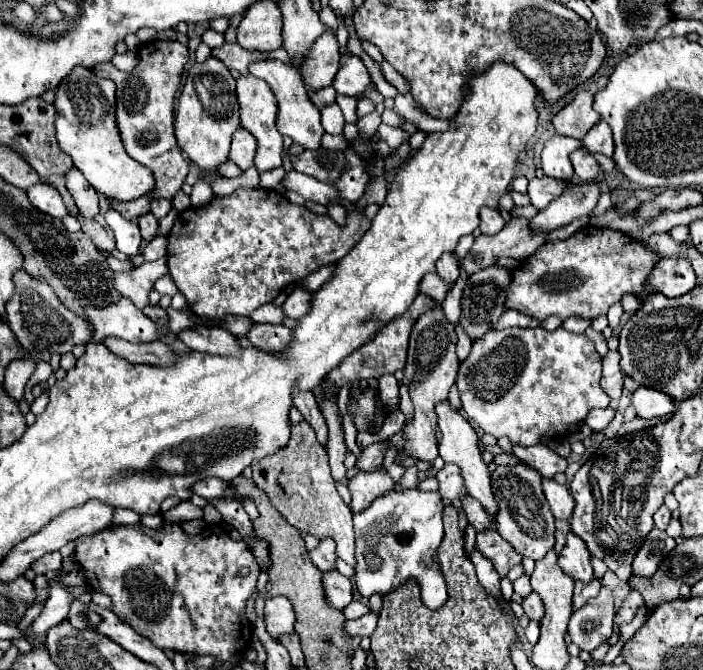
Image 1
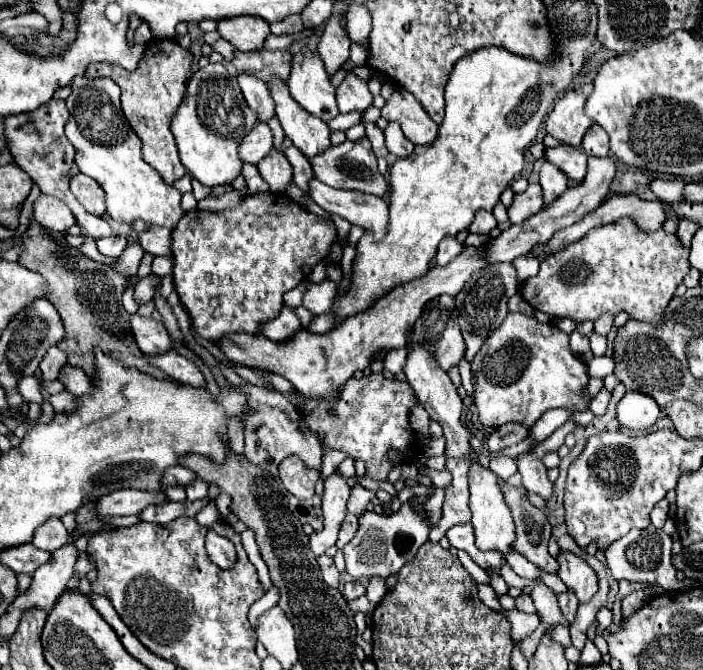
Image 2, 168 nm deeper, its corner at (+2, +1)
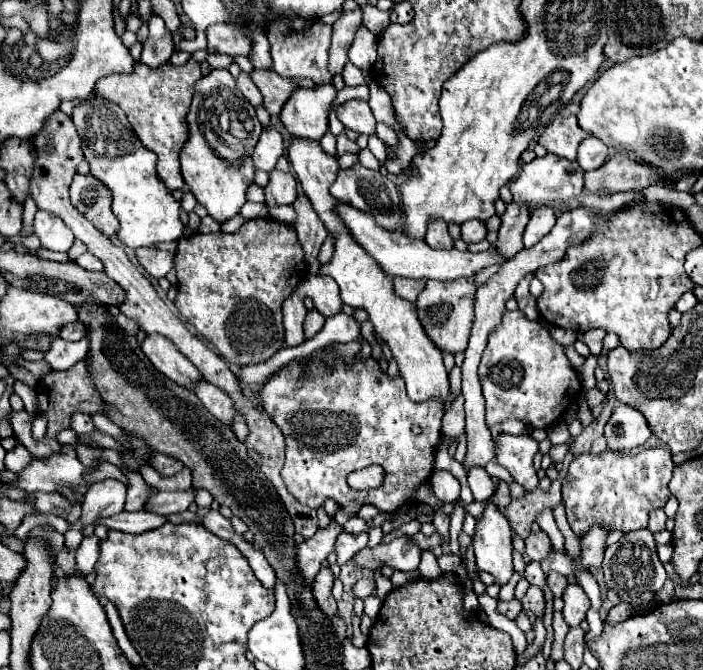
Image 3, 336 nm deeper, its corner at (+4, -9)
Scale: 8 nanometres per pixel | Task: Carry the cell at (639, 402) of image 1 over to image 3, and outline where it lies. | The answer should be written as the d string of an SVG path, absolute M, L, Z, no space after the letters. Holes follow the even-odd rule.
M621 404L619 408L613 410L609 422L605 424L605 438L609 450L633 450L639 448L647 442L651 436L647 420L631 406Z

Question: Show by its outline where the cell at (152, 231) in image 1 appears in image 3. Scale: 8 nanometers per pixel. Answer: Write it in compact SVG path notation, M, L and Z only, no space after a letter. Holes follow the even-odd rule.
M135 250L135 256L139 264L153 276L153 278L163 278L171 268L173 268L173 254L165 250Z

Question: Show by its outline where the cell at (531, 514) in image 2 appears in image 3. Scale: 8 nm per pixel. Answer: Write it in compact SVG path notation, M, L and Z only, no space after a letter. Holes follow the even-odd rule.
M549 574L547 576L547 584L549 584L549 590L553 592L553 596L559 598L569 582L567 582L567 578L563 574Z

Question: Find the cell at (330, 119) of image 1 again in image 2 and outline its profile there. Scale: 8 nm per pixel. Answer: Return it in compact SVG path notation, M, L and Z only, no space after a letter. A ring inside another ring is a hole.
M295 52L291 60L291 76L287 80L291 96L313 116L319 116L323 122L333 120L339 114L335 102L335 88L325 74L323 60L317 52Z

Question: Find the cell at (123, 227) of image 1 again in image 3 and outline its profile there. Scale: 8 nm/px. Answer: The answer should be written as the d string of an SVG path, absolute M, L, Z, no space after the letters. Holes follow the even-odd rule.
M89 252L79 256L79 266L85 268L85 270L103 270L103 262L99 262L99 258L95 258Z

